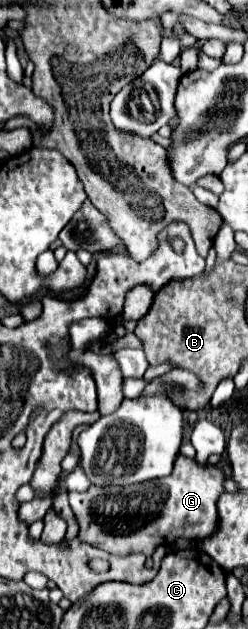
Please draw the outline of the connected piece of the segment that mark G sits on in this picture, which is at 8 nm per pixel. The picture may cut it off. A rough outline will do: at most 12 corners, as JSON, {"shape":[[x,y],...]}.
{"shape":[[224,471],[70,493],[78,539],[152,555],[218,529]]}

